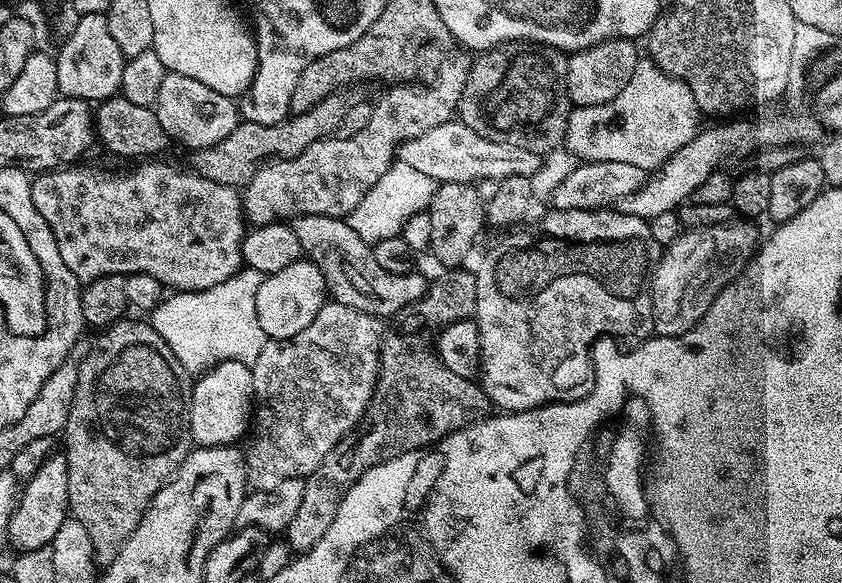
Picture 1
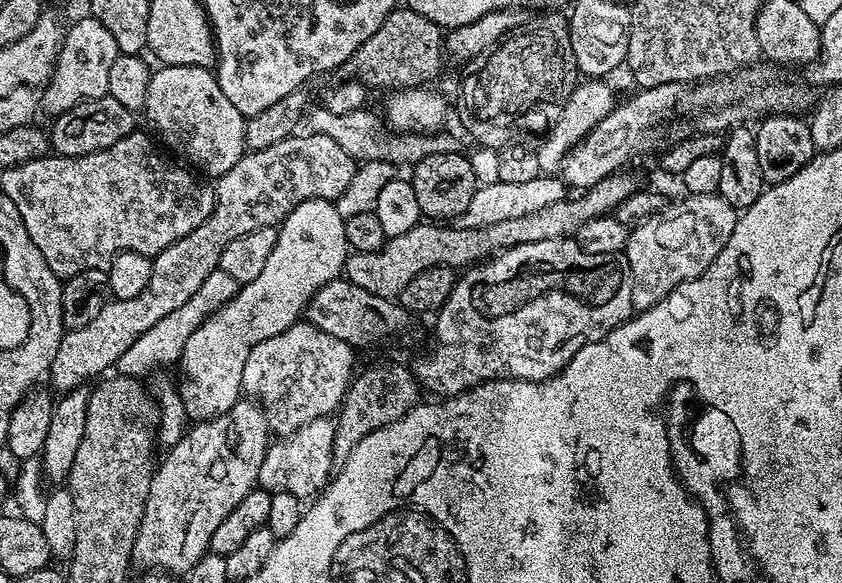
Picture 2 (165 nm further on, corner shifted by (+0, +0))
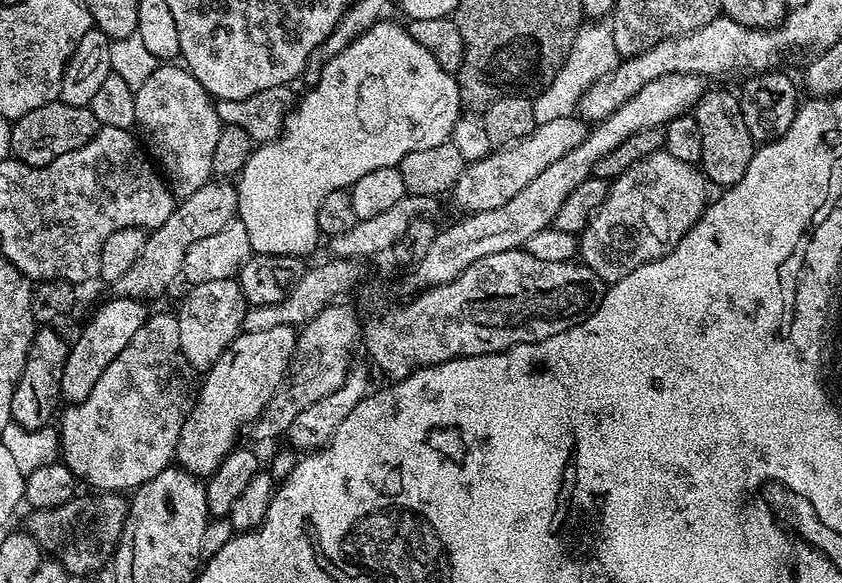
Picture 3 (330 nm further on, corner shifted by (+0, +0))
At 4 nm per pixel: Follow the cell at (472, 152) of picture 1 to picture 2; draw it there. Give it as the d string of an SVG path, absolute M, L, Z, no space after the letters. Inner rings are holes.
M318 106L318 109L311 109L308 114L310 120L309 129L312 132L326 134L328 138L333 138L334 142L346 150L352 159L363 162L386 161L388 164L397 166L414 166L422 158L429 157L434 153L446 153L453 151L456 144L446 135L446 132L435 133L413 133L413 132L393 132L388 129L385 119L370 111L370 108L362 107L353 112L345 114L333 114L324 106Z

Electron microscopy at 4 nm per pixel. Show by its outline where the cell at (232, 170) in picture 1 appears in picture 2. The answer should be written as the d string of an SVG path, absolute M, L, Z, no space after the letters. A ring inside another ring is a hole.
M407 6L393 8L391 14L362 42L362 46L344 64L338 72L341 77L355 78L368 90L373 88L419 88L427 85L440 72L446 61L446 36L439 24L430 18L418 14Z

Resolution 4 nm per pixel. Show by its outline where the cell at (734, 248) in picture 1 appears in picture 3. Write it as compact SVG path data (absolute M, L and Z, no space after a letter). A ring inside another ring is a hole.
M666 150L649 151L647 156L630 165L625 172L611 181L612 189L607 189L606 195L600 200L598 207L591 213L592 221L584 228L584 234L579 235L579 259L602 281L621 274L633 272L640 264L647 264L664 256L693 226L699 222L709 203L709 185L706 177L696 164L678 162L674 154Z

